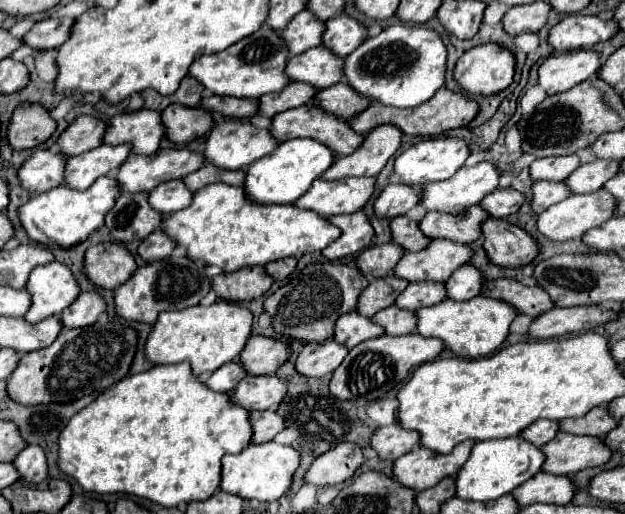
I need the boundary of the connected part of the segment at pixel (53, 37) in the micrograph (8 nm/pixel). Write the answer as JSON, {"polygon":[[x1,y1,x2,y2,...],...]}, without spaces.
{"polygon":[[46,18,46,20,40,20,40,22,36,22,32,26,32,30,28,34,22,36,22,42,26,46,30,46,32,50,52,50,52,48,58,48,70,36,72,22,74,22,72,18,62,18,62,20]]}

